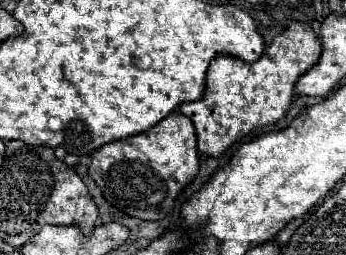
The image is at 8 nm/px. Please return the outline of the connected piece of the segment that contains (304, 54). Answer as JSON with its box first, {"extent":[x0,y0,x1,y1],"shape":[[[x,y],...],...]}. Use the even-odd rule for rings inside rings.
{"extent":[180,20,320,156],"shape":[[[288,20],[286,28],[272,40],[256,62],[244,62],[234,56],[216,56],[208,68],[206,92],[200,100],[186,102],[180,112],[194,122],[198,150],[208,156],[220,156],[230,144],[244,138],[256,126],[278,122],[290,108],[294,84],[320,56],[320,40],[308,22]]]}

